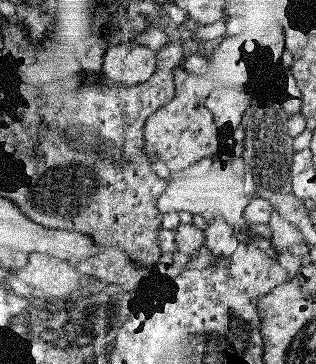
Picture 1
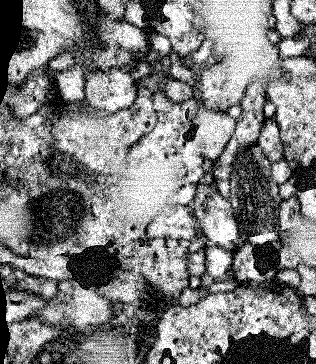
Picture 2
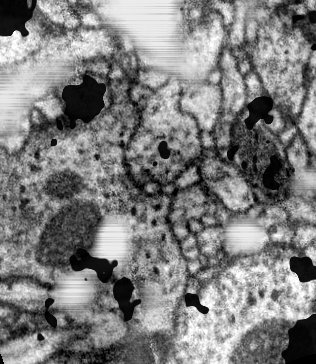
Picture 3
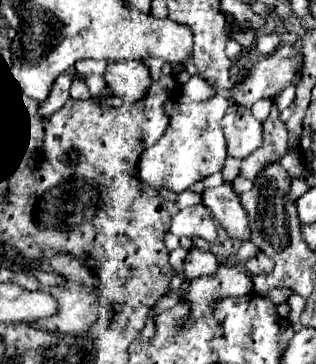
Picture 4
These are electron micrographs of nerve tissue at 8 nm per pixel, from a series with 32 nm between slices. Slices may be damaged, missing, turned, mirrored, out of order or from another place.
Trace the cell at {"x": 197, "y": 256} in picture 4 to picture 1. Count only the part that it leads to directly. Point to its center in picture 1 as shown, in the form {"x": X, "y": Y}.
{"x": 188, "y": 240}

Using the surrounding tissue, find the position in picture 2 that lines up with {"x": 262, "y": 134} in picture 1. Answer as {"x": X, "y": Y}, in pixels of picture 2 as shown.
{"x": 246, "y": 185}

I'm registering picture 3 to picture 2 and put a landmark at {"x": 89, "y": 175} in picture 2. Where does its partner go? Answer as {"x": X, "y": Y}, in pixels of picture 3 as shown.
{"x": 95, "y": 187}

